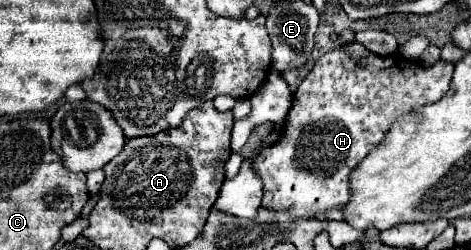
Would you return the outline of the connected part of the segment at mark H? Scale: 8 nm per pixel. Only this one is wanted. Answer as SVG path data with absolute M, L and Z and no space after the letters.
M343 49L325 53L293 95L293 107L277 143L253 161L263 181L261 207L285 211L293 219L327 221L327 211L343 209L351 199L351 171L381 145L401 115L439 101L449 89L453 69L449 61L421 67L401 53L397 63L395 55L351 57Z

